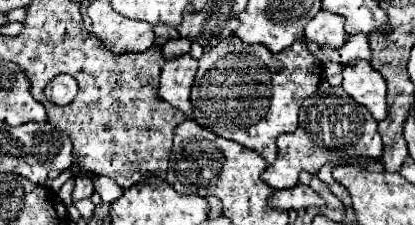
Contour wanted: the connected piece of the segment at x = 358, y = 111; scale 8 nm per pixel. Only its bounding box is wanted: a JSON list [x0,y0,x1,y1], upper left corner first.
[263,92,383,190]

